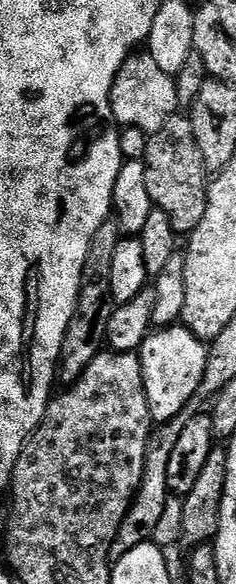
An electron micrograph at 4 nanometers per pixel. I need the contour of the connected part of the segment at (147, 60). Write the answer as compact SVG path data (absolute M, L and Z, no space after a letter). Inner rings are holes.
M139 50L128 56L121 70L117 70L111 91L111 109L116 125L136 128L150 134L161 130L161 126L165 126L165 122L169 122L180 108L175 77L165 74L165 70L157 66L157 62L146 50Z

